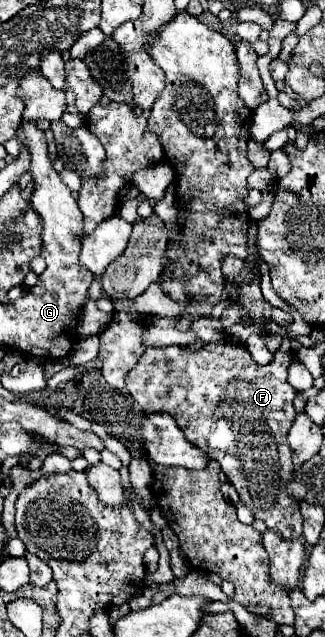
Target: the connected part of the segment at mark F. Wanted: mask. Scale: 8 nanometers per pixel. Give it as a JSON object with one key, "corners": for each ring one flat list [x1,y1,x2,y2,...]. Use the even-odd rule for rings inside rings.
{"corners":[[224,336,224,340,218,344,204,344,200,352,184,352,176,350,176,346,146,348,144,356,136,362,136,368,126,376,126,390,140,404,140,408,146,412,172,412,174,420,184,430,186,440,210,454,210,458,218,460,240,500,254,512,256,518,264,520,268,528,278,530,286,540,302,536,300,506,286,494,286,484,294,472,294,452,286,444,286,436,292,416,296,414,292,406,296,390,288,384,288,366,290,360,286,338,282,340,280,350,274,354,274,360,266,366,260,366,252,360,244,344,232,342,230,336]]}

